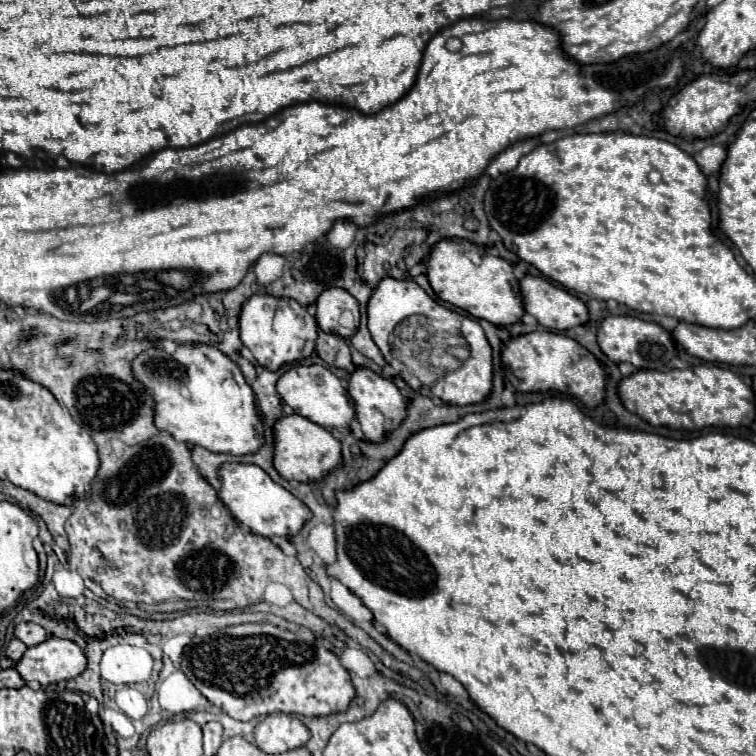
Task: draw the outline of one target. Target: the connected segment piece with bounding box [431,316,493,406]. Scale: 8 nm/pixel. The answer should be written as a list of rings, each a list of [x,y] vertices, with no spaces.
[[[463,316],[461,318],[461,332],[471,346],[471,358],[459,370],[449,372],[443,378],[439,378],[439,382],[431,388],[433,396],[441,398],[443,402],[447,402],[451,406],[467,406],[467,404],[483,402],[491,394],[491,388],[493,388],[493,356],[491,356],[491,346],[485,338],[483,328],[479,326],[477,320]]]

